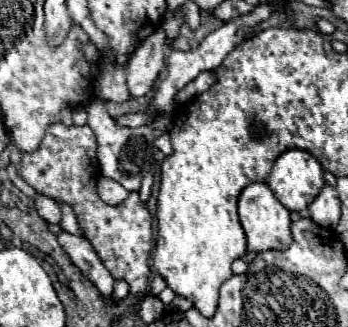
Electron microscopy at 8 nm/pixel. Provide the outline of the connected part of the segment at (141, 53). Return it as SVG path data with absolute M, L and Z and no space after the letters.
M158 27L148 39L144 39L126 65L128 89L132 97L144 97L152 91L158 73L164 67L164 43L166 33Z

